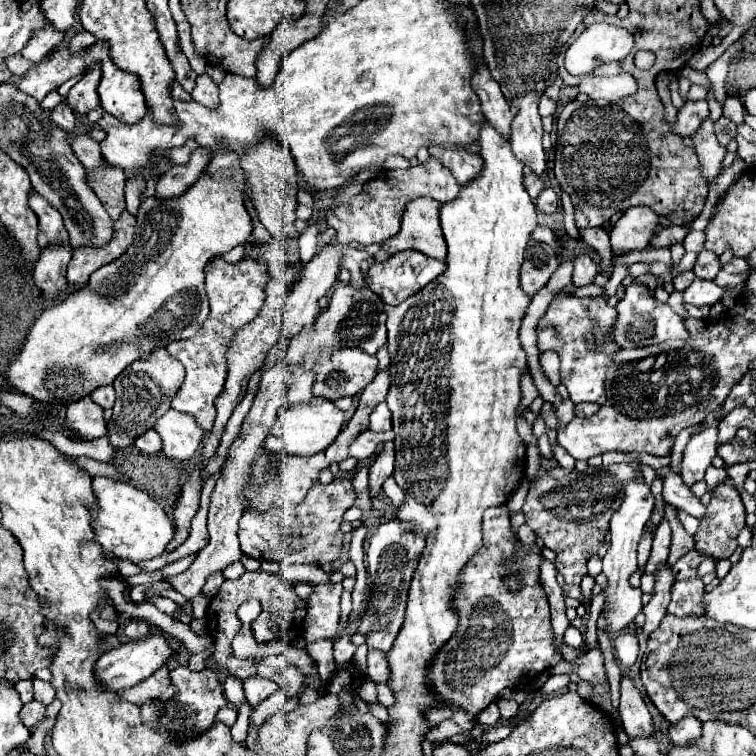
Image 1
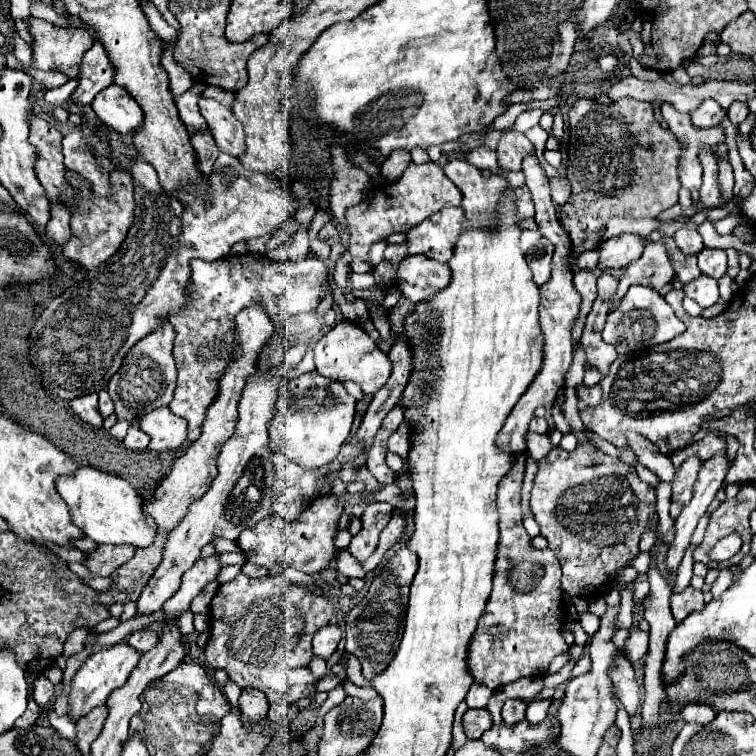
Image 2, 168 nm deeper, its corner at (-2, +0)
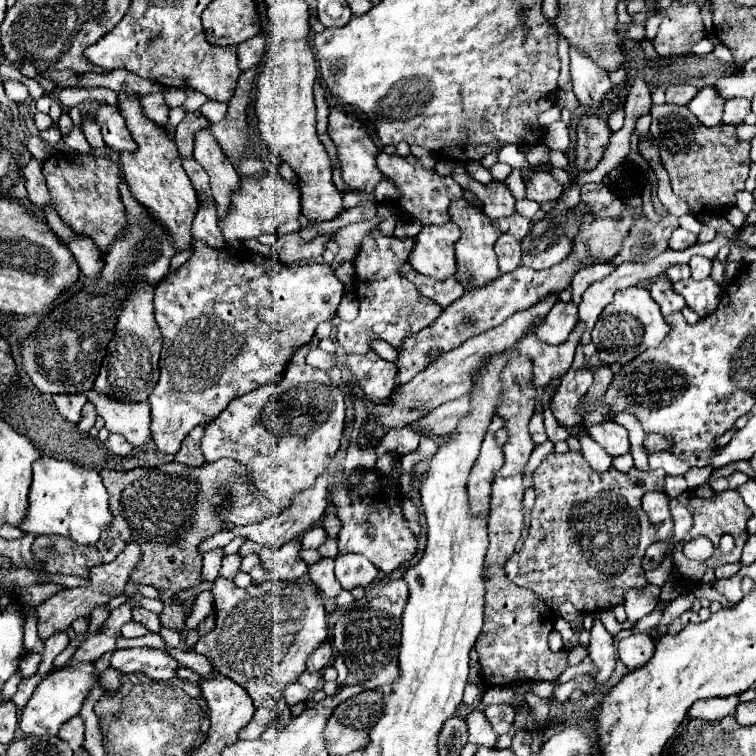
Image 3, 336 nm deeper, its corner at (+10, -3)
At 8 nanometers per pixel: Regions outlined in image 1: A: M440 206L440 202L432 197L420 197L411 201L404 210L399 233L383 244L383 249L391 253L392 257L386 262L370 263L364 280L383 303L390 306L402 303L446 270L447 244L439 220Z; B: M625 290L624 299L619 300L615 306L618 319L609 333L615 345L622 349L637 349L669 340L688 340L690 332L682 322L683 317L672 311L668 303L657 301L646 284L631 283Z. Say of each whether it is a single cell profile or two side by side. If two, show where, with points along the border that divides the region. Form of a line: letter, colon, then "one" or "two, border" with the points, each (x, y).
A: two, border (392, 254), (402, 248), (412, 249), (444, 261)
B: one

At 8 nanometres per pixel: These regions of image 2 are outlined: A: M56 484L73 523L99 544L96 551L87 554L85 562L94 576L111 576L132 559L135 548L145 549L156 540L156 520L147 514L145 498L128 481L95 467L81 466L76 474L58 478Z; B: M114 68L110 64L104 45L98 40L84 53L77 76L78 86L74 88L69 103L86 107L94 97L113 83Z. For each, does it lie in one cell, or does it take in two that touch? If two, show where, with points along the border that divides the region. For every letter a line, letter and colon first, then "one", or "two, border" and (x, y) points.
A: two, border (99, 545), (102, 543), (126, 543), (134, 548)
B: one

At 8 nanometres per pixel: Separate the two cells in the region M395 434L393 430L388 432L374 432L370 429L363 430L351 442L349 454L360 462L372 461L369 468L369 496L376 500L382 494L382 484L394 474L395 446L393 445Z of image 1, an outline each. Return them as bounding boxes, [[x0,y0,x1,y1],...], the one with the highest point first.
[[349,429,395,463],[369,442,395,500]]

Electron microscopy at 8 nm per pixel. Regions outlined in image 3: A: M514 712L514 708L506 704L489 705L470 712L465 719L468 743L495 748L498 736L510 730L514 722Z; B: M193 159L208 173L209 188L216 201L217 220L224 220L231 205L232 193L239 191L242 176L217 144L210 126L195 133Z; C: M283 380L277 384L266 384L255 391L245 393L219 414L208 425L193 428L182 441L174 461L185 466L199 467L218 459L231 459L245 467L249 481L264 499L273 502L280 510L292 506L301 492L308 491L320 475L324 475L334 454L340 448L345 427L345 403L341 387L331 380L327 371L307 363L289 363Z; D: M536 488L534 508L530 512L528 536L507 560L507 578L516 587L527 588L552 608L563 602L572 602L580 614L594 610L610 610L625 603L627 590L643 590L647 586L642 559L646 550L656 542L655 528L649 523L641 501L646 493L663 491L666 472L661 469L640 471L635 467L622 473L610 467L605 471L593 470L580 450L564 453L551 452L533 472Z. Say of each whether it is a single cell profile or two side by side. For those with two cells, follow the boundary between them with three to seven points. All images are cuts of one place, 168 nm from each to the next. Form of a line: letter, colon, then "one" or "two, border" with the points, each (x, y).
A: two, border (482, 708), (483, 715), (491, 729), (498, 735)
B: one
C: two, border (206, 425), (199, 447), (203, 458), (207, 462)
D: one

